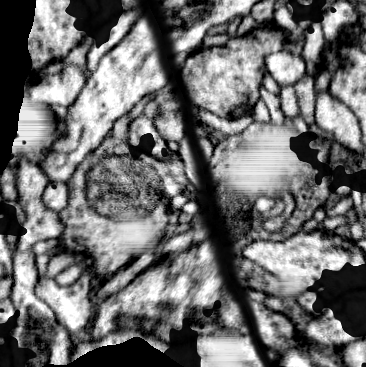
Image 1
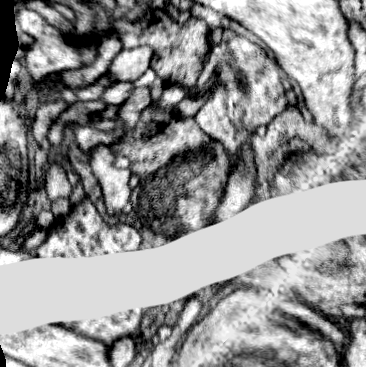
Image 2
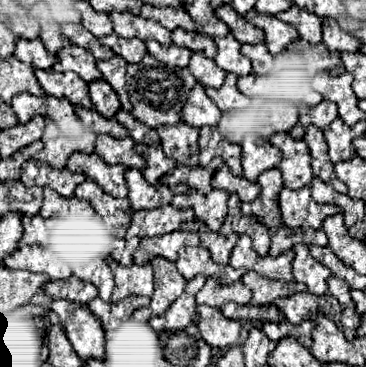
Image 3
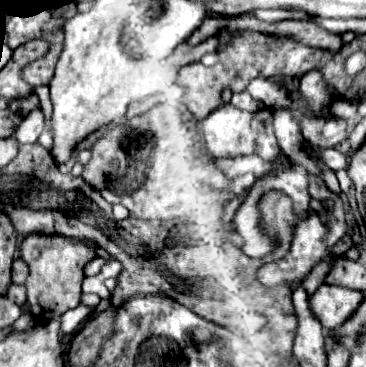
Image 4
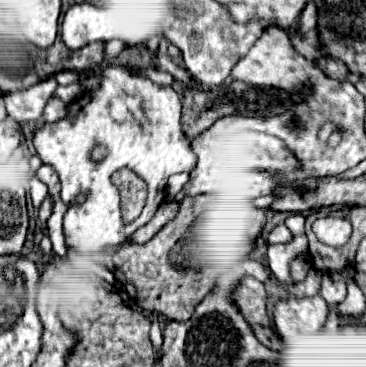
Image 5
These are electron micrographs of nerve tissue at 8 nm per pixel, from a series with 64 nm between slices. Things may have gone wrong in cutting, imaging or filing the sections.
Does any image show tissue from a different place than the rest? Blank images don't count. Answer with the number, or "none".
3

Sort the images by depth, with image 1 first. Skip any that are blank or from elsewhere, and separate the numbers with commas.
1, 2, 4, 5

